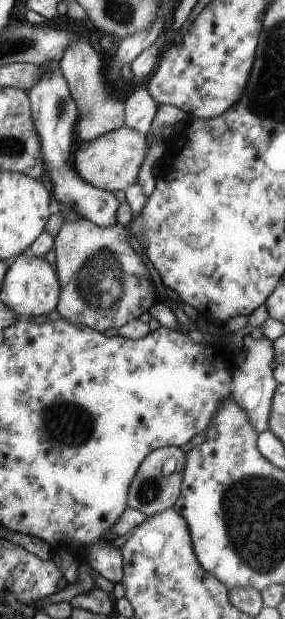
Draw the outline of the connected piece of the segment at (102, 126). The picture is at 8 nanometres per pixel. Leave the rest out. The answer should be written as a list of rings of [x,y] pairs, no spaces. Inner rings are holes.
[[[76,36],[68,49],[64,49],[58,65],[64,79],[67,81],[74,105],[76,105],[77,119],[76,133],[81,143],[88,143],[110,130],[118,129],[124,123],[125,103],[113,97],[102,77],[102,62],[96,48],[93,48],[84,36]]]

